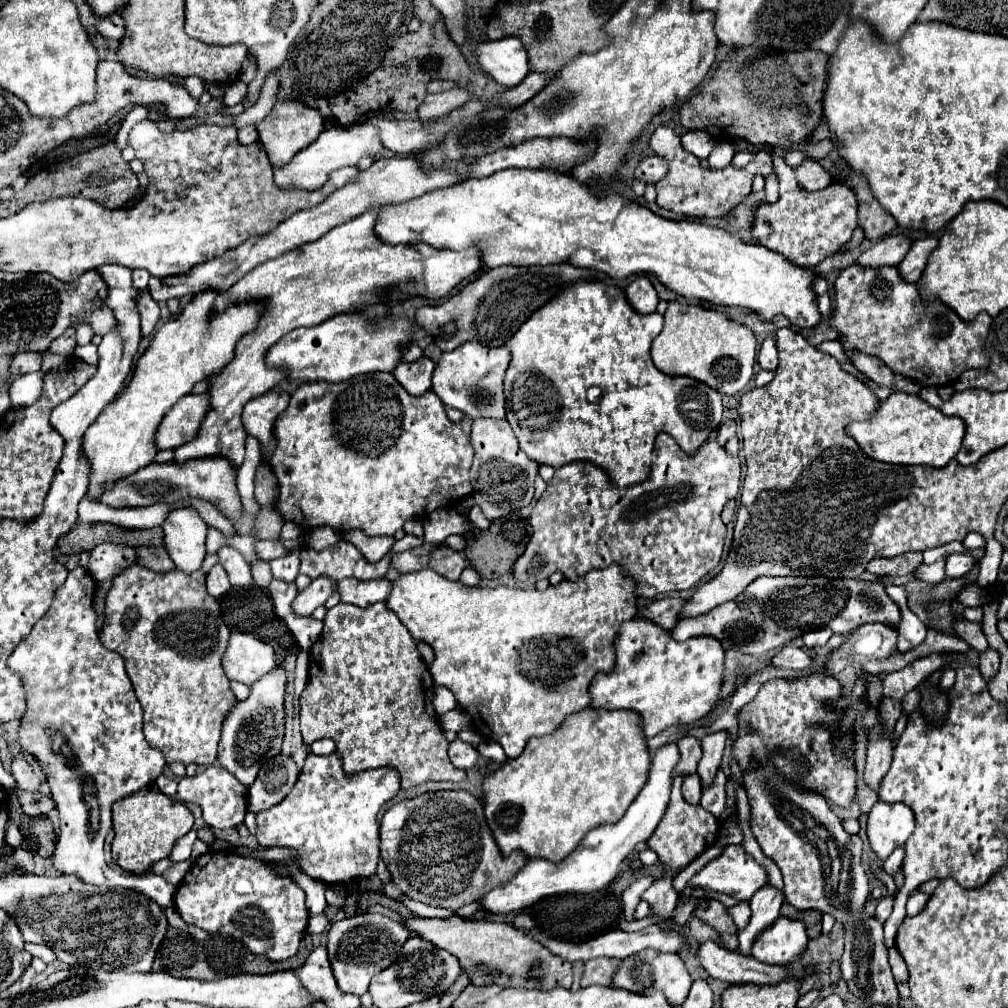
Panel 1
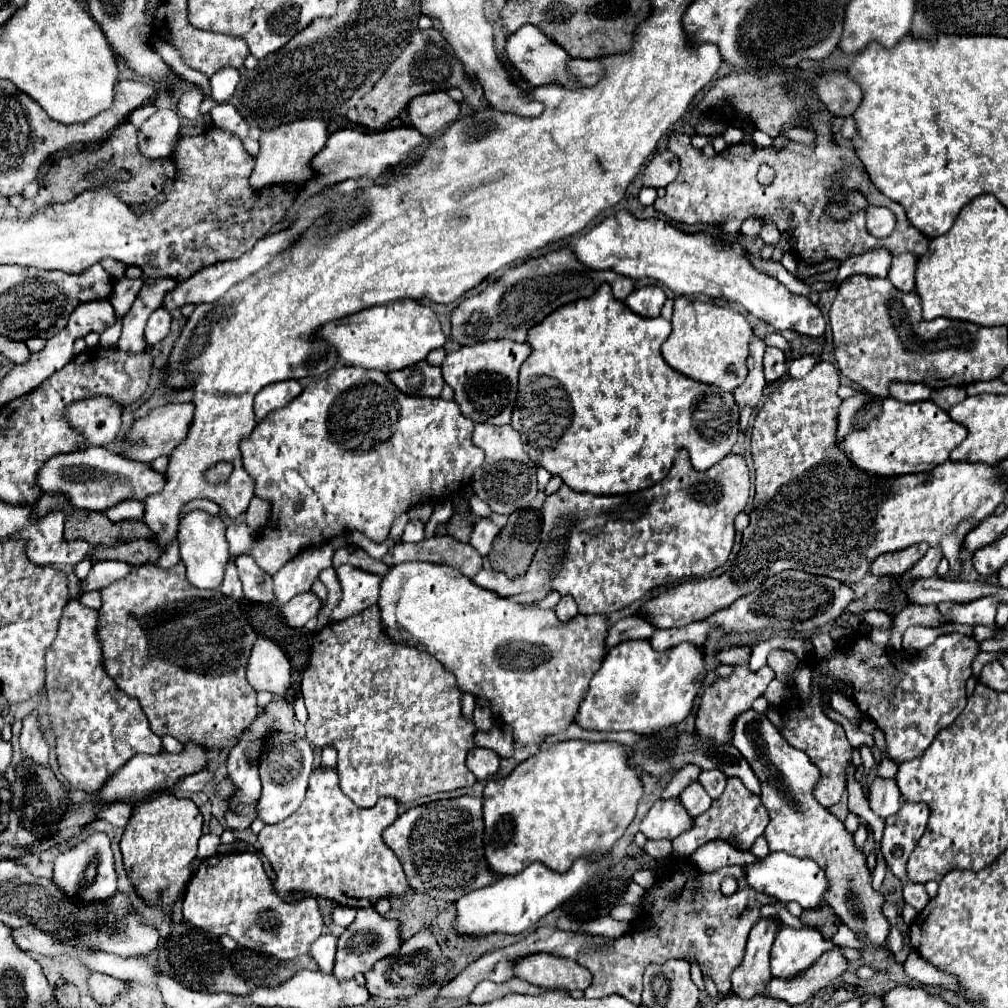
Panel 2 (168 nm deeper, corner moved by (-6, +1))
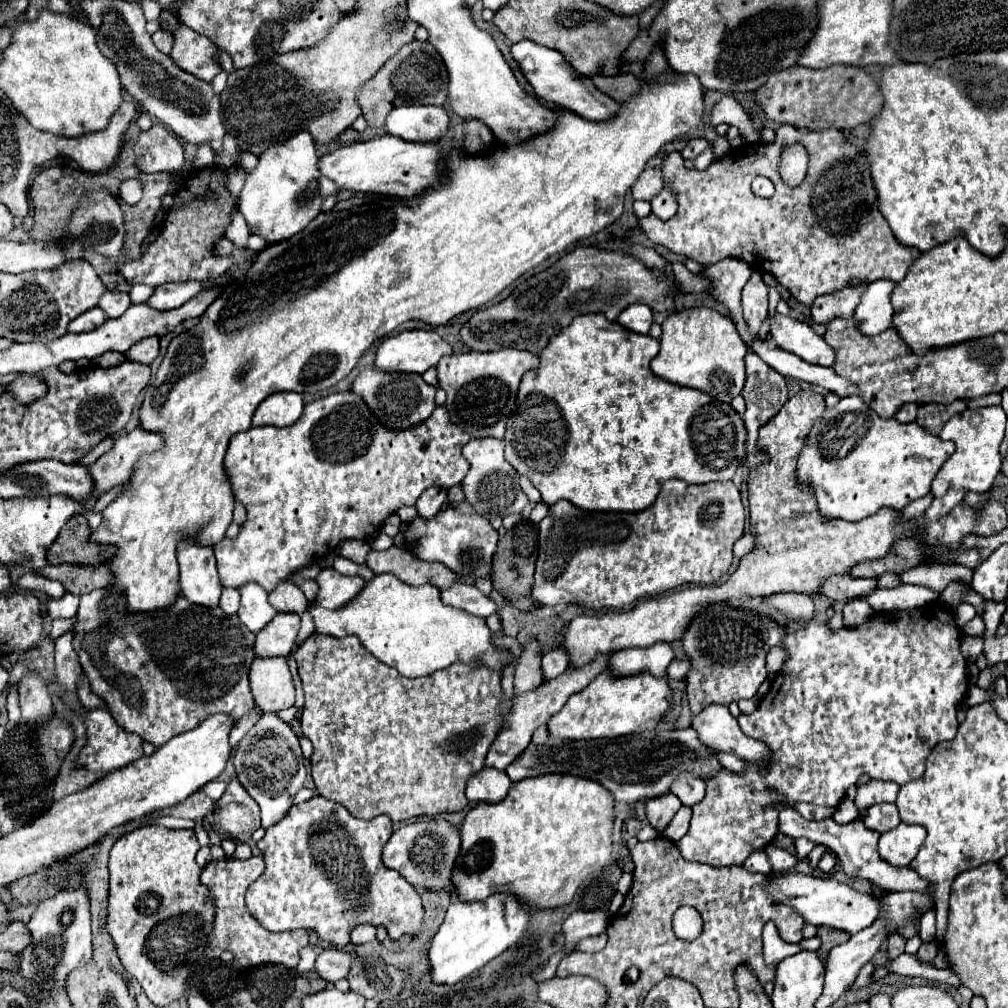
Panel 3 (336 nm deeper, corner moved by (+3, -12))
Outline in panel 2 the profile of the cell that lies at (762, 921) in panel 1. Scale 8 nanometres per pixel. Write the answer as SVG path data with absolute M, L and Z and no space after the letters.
M771 919L759 921L747 941L743 961L733 969L733 993L741 999L767 995L767 983L773 979L769 969L769 951L777 933L777 923Z

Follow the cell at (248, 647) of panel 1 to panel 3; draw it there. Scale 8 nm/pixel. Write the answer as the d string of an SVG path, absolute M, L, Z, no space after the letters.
M254 658L250 666L250 690L262 712L278 712L294 706L294 682L286 658Z

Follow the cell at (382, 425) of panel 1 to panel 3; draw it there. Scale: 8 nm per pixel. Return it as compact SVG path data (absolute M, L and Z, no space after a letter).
M352 390L336 392L306 404L300 420L292 426L252 426L250 430L238 432L228 446L226 472L230 474L234 498L248 510L248 520L236 540L220 540L212 546L222 586L238 588L254 580L270 592L298 568L336 550L342 540L368 540L376 536L390 514L402 506L414 506L428 488L450 488L464 480L468 462L462 458L462 446L468 440L470 436L450 422L444 406L438 406L426 422L404 430L392 430L384 426L372 414L364 398Z

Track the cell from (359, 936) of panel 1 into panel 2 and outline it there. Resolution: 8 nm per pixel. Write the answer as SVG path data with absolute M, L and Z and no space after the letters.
M373 907L359 909L355 923L349 925L345 929L345 933L339 937L333 975L339 977L339 981L345 981L345 979L353 979L357 973L367 973L375 961L395 953L399 949L399 945L401 945L401 939L399 939L399 923L397 921L381 917Z

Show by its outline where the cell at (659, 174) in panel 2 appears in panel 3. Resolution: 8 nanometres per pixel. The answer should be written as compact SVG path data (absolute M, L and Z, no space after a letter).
M662 154L654 156L636 184L632 186L632 196L634 200L652 200L658 192L662 190Z

